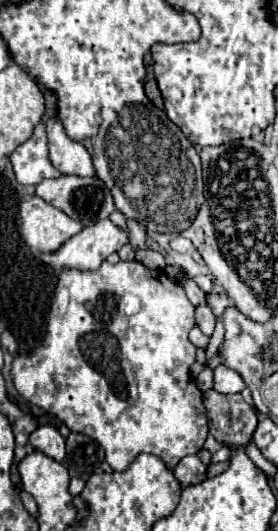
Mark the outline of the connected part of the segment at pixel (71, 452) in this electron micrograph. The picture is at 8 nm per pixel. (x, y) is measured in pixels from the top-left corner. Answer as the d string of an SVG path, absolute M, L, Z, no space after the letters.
M70 432L66 438L66 450L66 464L72 476L88 480L92 474L102 470L100 466L104 462L104 448L86 434Z

